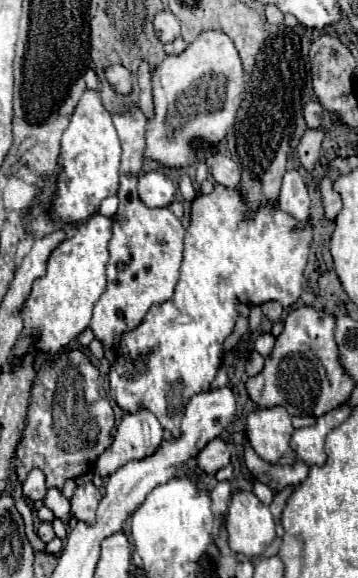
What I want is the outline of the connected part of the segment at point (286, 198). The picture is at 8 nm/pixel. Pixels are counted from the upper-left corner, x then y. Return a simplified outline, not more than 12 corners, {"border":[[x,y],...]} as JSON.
{"border":[[286,171],[278,203],[304,225],[310,217],[306,183]]}

